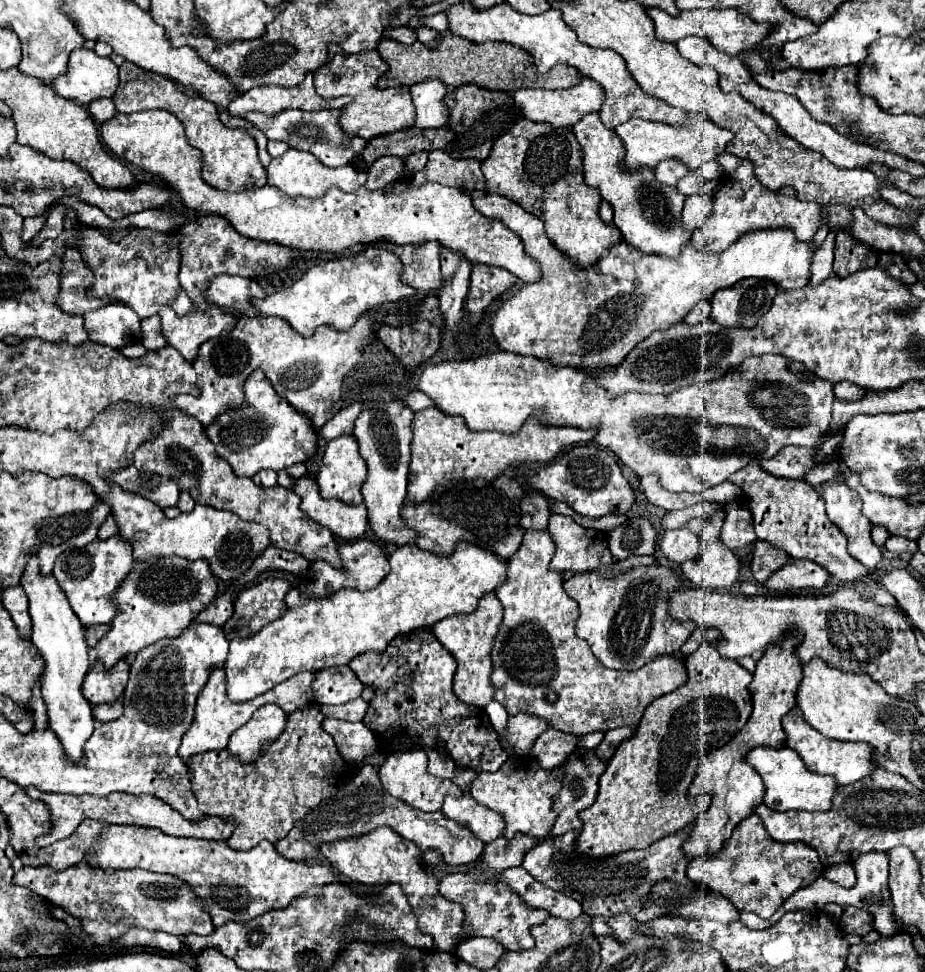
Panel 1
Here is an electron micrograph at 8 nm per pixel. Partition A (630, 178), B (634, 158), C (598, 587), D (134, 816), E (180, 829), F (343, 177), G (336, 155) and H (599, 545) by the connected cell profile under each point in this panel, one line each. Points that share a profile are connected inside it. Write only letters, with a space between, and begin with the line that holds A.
A
B
C
D E
F
G
H

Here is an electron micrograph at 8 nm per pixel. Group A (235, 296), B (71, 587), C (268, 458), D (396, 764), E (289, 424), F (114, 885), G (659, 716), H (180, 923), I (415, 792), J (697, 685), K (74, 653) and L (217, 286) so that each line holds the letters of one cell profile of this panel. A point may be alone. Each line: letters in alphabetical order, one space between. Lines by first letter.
A L
B
C E
D I
F H
G J
K

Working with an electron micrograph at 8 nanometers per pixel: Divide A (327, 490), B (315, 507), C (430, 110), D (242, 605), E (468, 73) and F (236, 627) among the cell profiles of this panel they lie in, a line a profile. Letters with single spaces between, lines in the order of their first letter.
A
B
C
D F
E

